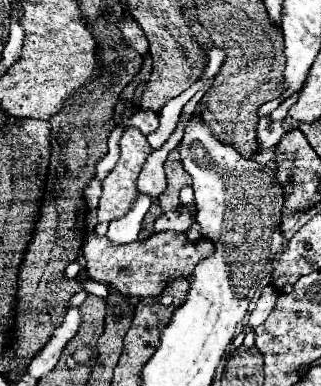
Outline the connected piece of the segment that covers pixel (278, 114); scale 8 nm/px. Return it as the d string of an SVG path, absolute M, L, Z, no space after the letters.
M296 93L296 95L292 95L292 97L288 97L286 101L282 101L282 103L280 103L280 107L272 111L272 115L270 115L270 117L272 117L274 121L284 121L284 117L288 115L288 109L290 109L296 101L298 101L298 93Z

